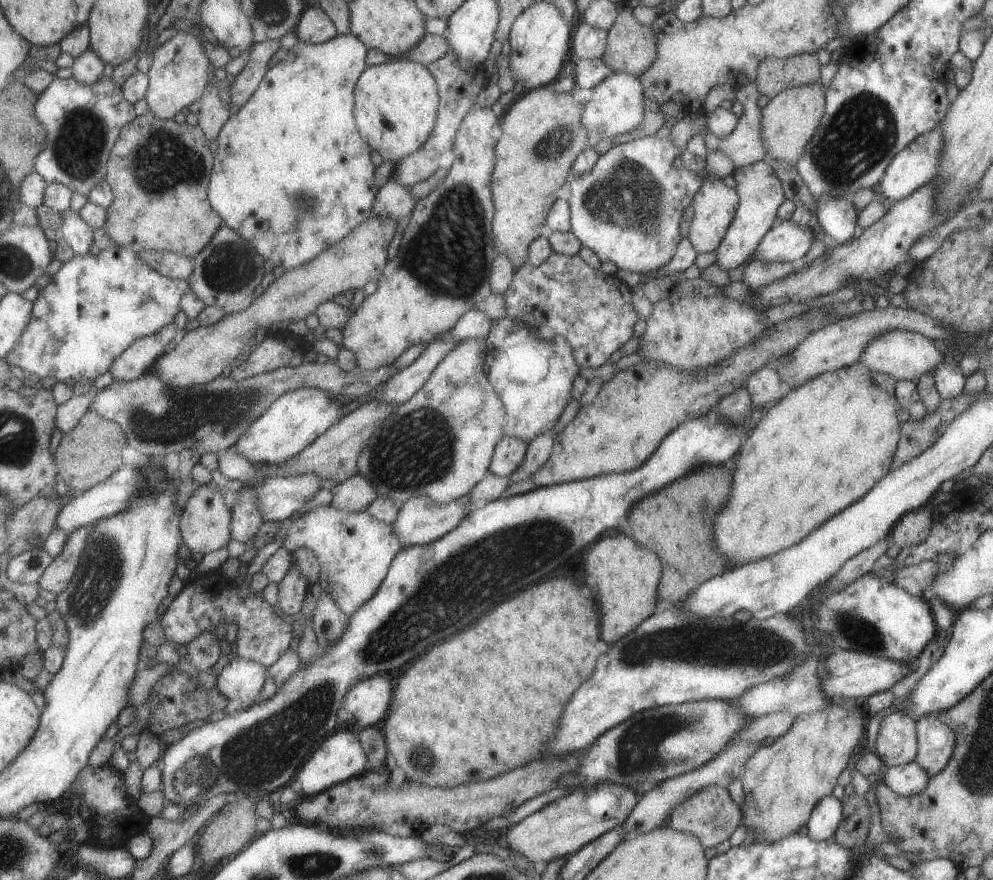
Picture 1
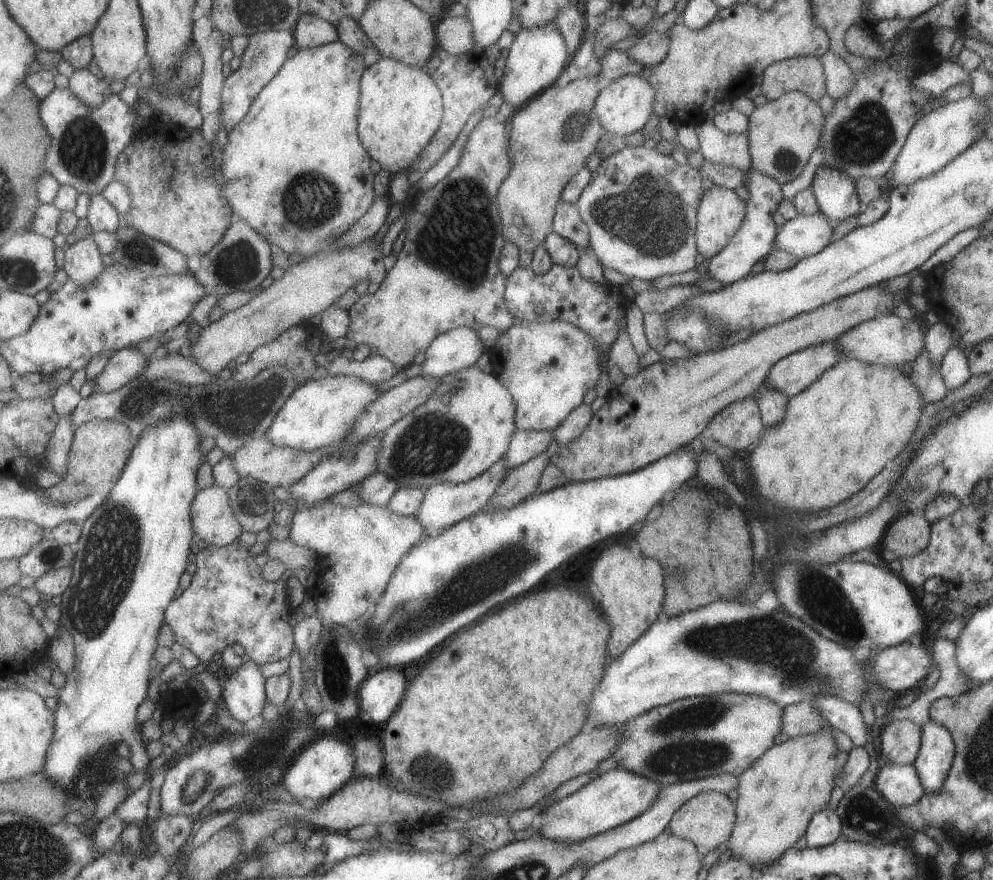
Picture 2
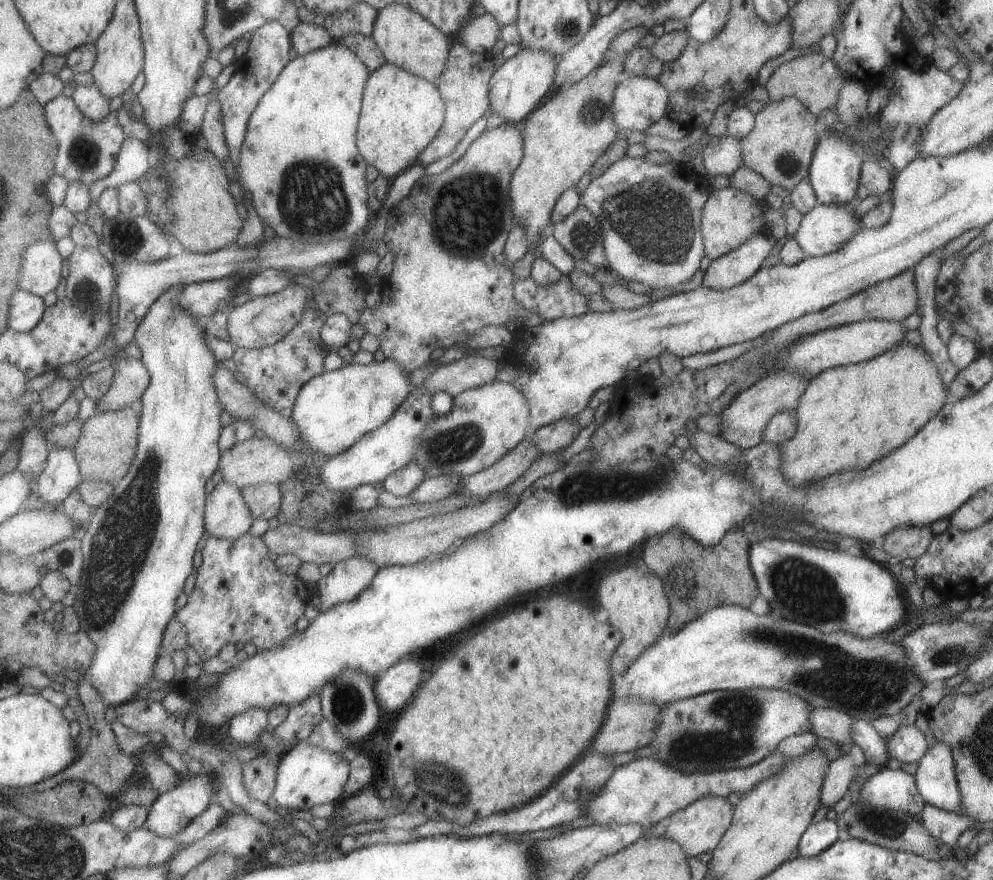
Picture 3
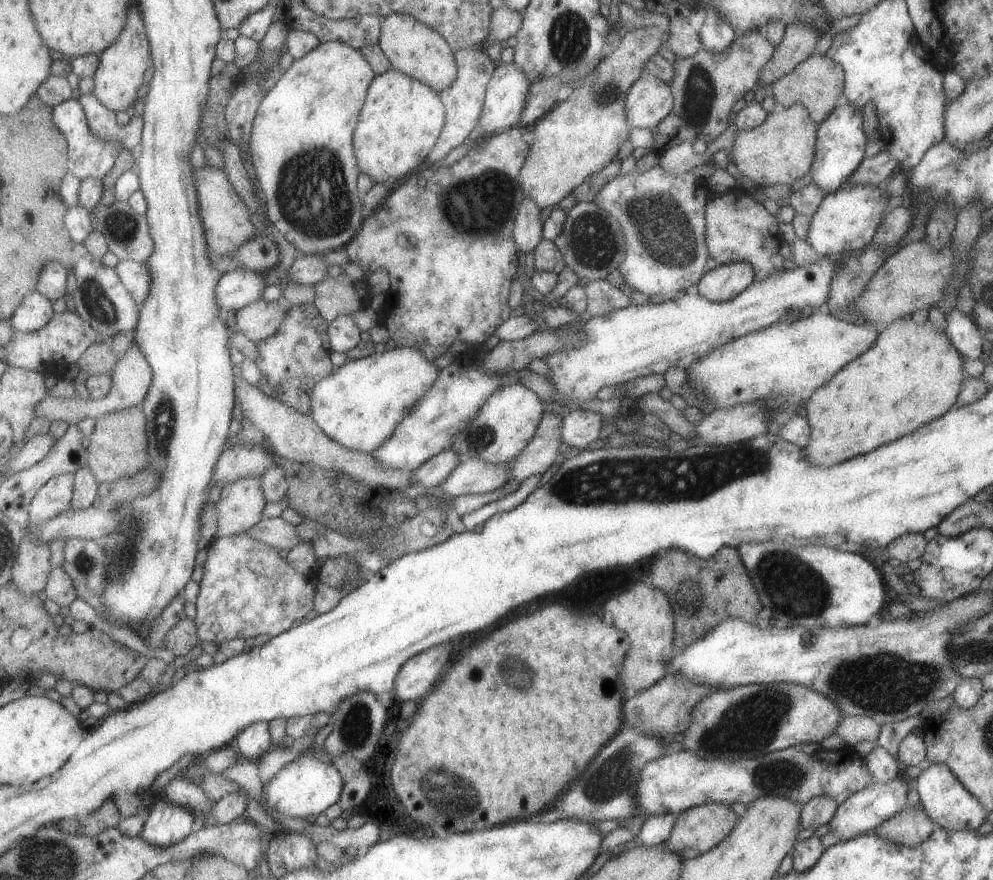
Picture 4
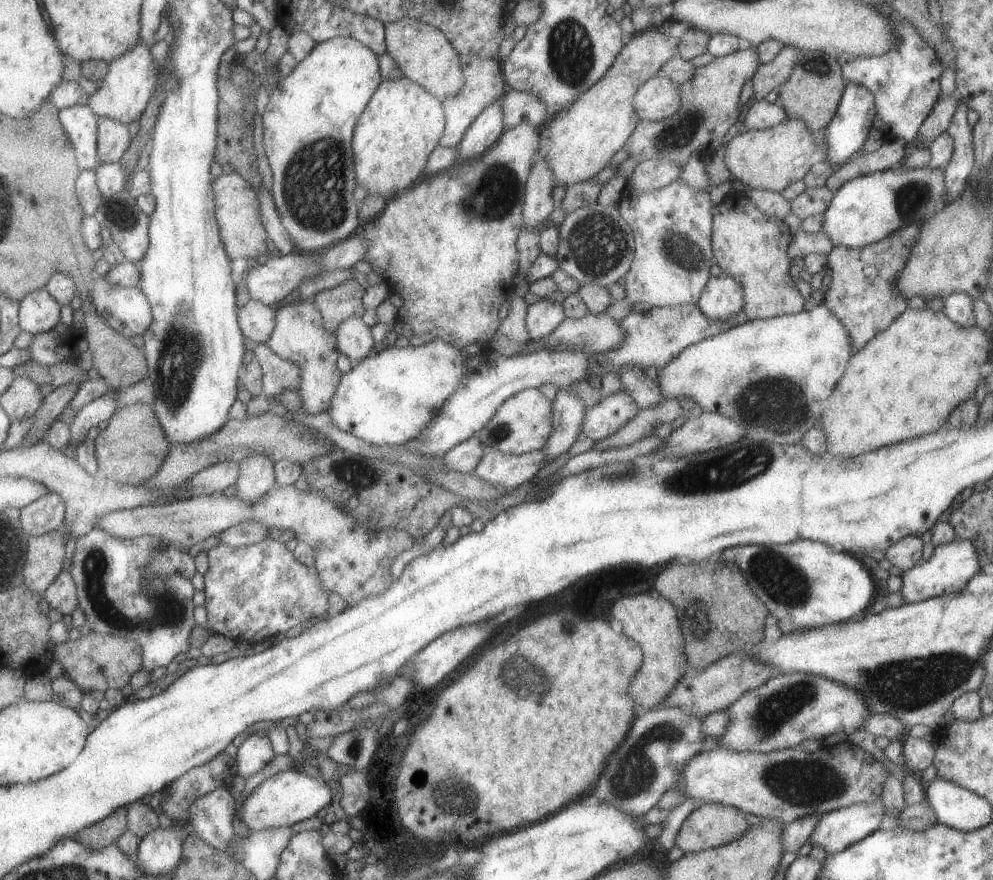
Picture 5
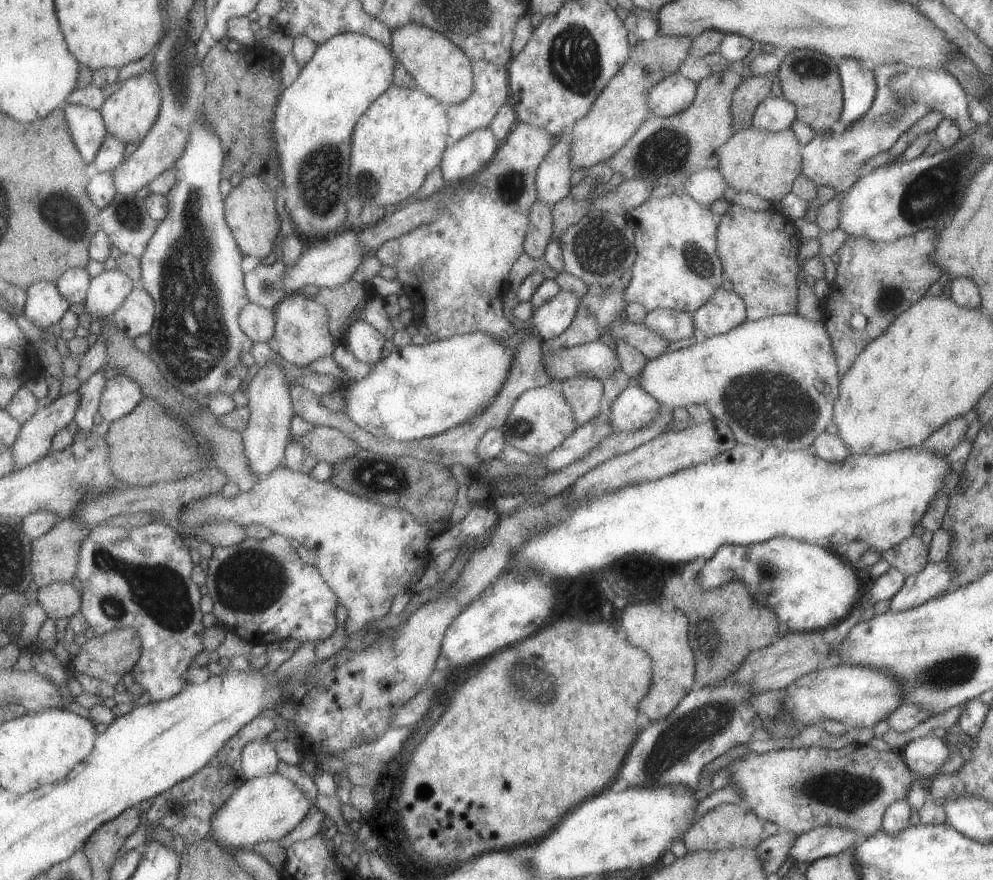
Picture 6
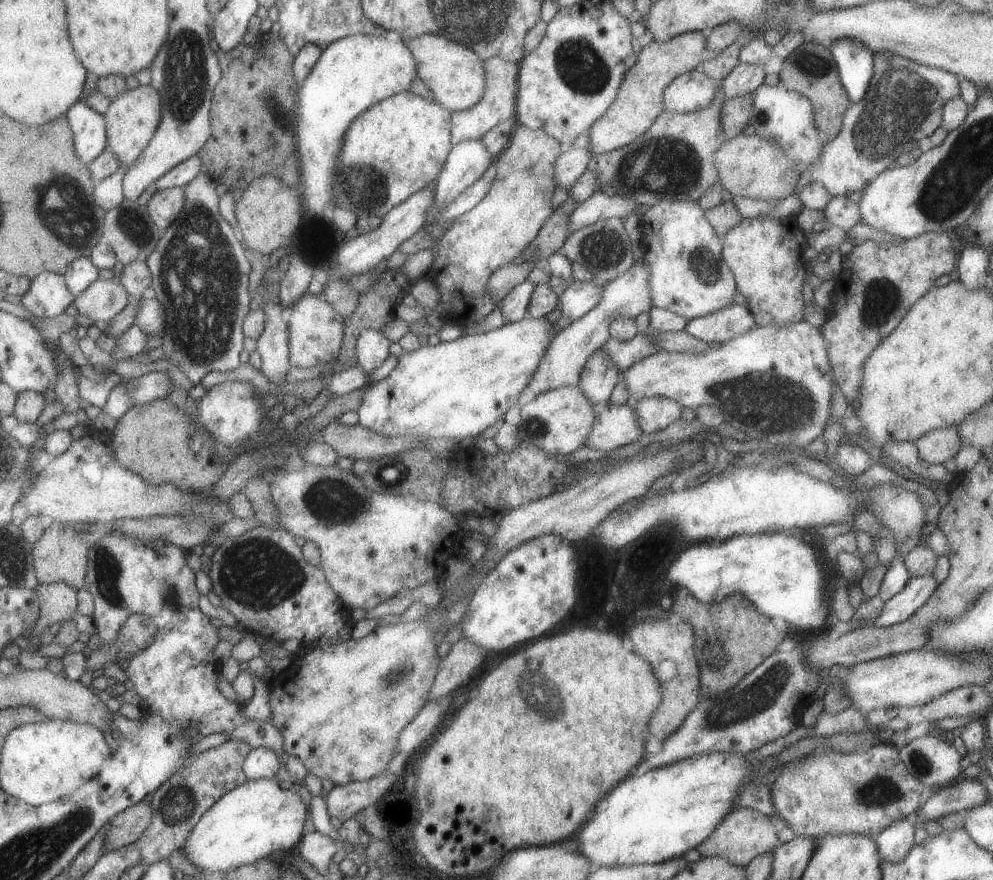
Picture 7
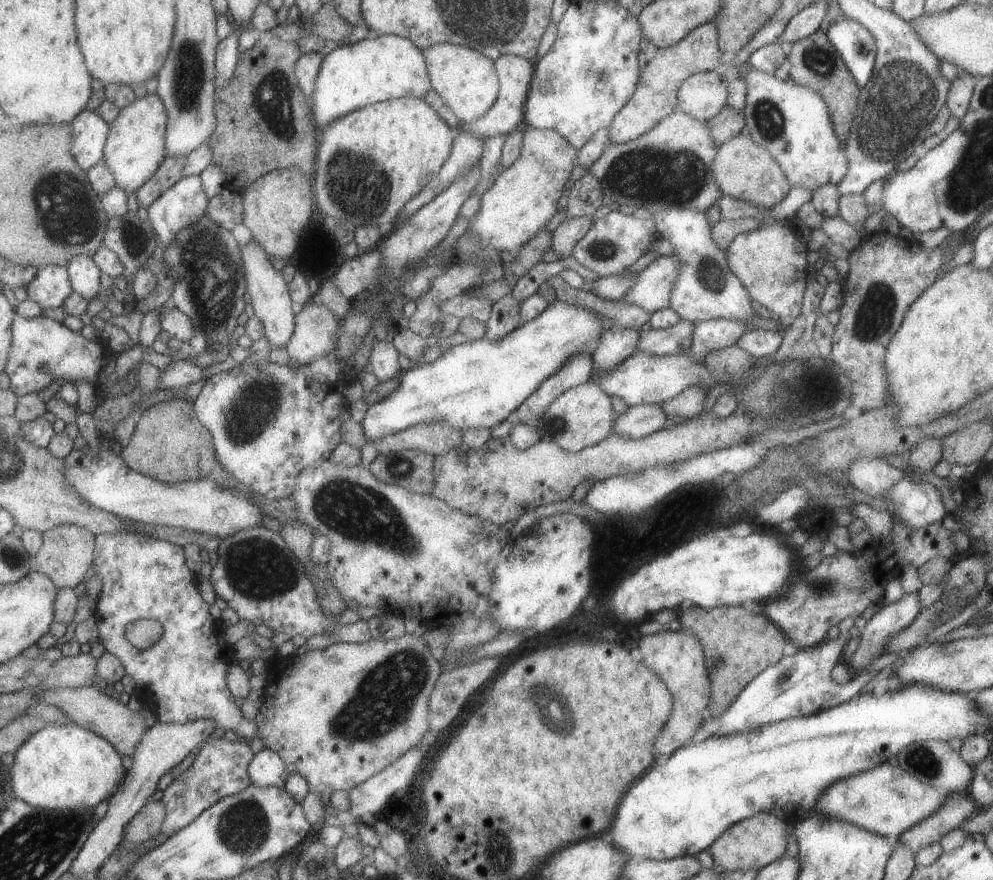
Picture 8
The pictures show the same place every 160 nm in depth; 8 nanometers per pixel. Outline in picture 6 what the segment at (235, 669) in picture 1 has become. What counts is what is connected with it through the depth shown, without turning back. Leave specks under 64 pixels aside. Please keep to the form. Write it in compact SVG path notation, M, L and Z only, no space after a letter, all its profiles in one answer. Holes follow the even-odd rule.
M251 739L240 752L240 774L243 779L276 772L280 760L275 746L265 739Z

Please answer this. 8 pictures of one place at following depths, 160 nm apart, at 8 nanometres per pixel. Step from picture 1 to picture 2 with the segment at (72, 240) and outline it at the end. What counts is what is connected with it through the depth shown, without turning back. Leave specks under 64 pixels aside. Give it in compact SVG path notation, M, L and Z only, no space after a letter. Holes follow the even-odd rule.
M89 233L64 248L63 260L65 274L77 286L91 284L104 268L99 250Z

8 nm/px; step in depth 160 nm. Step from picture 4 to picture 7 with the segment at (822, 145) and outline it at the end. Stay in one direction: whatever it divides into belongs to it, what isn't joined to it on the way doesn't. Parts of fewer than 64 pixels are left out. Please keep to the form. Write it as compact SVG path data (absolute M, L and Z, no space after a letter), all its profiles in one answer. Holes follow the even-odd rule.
M847 37L835 39L827 47L837 65L848 99L851 104L857 104L868 89L874 69L874 54L859 41Z

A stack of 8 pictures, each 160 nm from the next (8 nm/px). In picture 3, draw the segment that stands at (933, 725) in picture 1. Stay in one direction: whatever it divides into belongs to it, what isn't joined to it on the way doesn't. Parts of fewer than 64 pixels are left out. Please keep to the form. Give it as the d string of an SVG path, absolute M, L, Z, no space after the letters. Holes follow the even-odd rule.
M937 740L931 745L918 761L915 787L927 805L963 815L951 750Z

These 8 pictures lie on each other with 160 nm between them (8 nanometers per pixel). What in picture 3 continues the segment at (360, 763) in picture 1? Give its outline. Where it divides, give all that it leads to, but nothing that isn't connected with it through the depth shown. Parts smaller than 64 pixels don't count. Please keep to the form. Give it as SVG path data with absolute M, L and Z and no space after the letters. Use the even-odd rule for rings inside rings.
M304 742L290 746L289 750L279 757L273 800L279 810L290 813L310 809L316 804L336 804L344 795L349 770L349 763L343 760L341 754L323 750L320 743L313 745Z

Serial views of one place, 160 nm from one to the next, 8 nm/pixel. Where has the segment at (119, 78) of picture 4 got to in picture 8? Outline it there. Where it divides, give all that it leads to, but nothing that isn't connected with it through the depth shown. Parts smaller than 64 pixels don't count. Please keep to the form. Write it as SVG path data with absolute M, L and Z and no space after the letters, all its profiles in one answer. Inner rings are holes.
M146 93L142 98L135 98L129 106L118 110L117 118L108 124L108 136L103 146L103 160L111 170L116 186L127 192L134 192L151 178L159 164L166 158L163 136L165 136L166 111L156 94Z

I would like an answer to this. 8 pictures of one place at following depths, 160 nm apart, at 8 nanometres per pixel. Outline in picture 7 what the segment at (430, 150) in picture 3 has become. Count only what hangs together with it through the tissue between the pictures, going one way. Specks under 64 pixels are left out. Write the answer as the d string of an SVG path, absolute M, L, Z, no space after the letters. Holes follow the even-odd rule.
M491 57L484 61L485 90L483 96L470 109L450 112L450 139L452 144L462 140L480 138L498 122L510 120L515 122L516 86L518 63Z

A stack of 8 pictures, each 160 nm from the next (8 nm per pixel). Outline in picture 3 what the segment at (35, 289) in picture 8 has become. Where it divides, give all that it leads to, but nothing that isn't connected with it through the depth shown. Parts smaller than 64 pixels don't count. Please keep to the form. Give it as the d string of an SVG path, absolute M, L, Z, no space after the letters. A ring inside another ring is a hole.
M13 289L13 294L9 296L9 308L7 308L7 328L13 332L23 333L32 330L41 319L44 306L41 297Z

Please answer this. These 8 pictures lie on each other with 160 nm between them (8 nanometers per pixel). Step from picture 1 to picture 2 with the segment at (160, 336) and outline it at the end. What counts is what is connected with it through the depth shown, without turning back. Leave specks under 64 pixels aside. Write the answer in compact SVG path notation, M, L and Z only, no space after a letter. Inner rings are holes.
M125 347L111 354L101 373L92 379L93 392L112 392L137 378L150 357L138 352L137 348Z

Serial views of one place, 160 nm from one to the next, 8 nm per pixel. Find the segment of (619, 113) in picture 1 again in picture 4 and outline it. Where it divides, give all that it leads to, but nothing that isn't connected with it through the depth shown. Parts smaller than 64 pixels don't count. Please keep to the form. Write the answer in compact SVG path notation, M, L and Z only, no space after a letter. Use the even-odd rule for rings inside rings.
M646 75L637 78L627 90L624 108L630 129L654 128L671 112L670 86Z

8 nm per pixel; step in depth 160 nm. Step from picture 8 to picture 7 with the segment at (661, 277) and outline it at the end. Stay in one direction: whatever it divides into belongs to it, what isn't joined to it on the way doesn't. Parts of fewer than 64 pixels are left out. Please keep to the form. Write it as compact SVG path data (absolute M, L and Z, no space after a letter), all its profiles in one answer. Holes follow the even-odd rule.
M638 259L623 274L603 284L600 303L586 312L581 318L575 319L551 339L544 357L539 361L536 373L530 378L522 390L518 402L522 405L529 402L535 395L564 386L575 386L588 356L600 348L610 337L607 325L616 316L635 318L642 312L653 307L648 292L648 270L644 262Z

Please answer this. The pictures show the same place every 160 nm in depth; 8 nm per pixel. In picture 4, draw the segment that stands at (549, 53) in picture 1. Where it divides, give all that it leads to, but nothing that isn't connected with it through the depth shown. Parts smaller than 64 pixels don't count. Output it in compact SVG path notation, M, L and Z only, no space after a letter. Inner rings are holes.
M512 63L497 64L487 82L482 114L478 121L481 126L479 138L518 125L519 114L531 85L527 74L523 74L519 66Z

